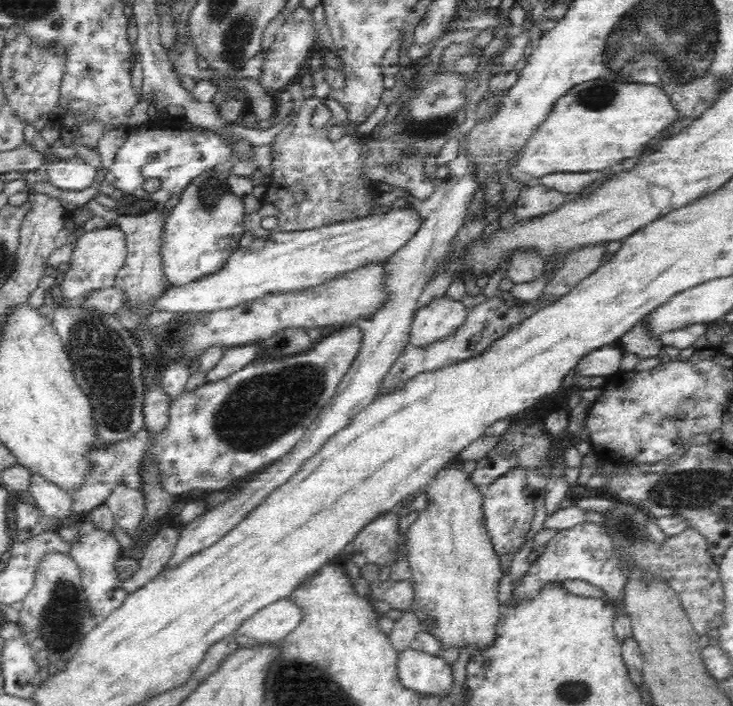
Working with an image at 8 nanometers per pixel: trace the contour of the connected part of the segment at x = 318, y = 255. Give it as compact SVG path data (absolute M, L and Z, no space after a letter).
M401 203L392 212L368 219L329 224L307 231L280 232L271 239L258 239L246 252L236 252L228 266L218 274L185 288L169 288L155 310L170 312L205 312L230 310L240 304L252 304L268 296L310 291L328 284L338 276L353 272L364 266L381 264L400 246L417 227L415 209Z

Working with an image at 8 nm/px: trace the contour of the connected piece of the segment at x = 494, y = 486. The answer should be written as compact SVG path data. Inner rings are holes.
M516 463L512 468L500 474L494 482L481 488L487 530L495 552L499 556L519 551L525 534L532 526L532 520L536 514L535 499L540 496L541 492L528 484L526 473L530 468L532 467L526 463Z

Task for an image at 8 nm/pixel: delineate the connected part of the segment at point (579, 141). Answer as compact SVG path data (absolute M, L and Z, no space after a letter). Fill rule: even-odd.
M596 78L586 80L572 86L566 94L563 94L552 108L551 114L539 132L532 138L524 151L522 158L512 171L520 179L527 178L529 183L533 178L546 174L546 172L587 172L595 173L599 170L616 168L622 160L642 155L647 146L665 131L671 129L672 124L680 119L682 112L676 107L674 99L657 84L644 84L643 82L624 82L622 78L608 80Z

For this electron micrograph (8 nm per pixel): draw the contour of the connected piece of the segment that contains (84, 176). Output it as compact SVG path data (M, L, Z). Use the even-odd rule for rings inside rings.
M58 159L47 166L49 181L68 190L86 190L94 184L98 170L94 164L83 160Z

